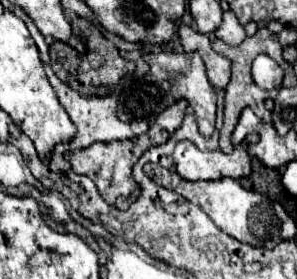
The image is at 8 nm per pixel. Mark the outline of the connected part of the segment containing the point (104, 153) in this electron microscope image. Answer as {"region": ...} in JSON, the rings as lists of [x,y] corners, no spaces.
{"region":[[[137,139],[135,141],[115,141],[111,145],[91,145],[81,151],[67,153],[67,161],[71,163],[73,171],[79,175],[87,175],[99,189],[99,195],[113,207],[117,209],[127,209],[139,195],[139,187],[131,175],[133,163],[141,153],[137,151]]]}

